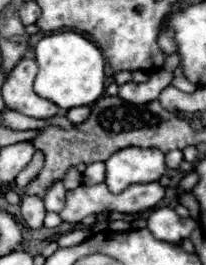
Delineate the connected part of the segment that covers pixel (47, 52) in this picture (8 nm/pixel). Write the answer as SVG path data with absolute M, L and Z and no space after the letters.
M65 30L43 36L35 46L35 60L39 64L35 92L63 110L75 106L89 106L105 92L105 60L99 48L77 32Z

